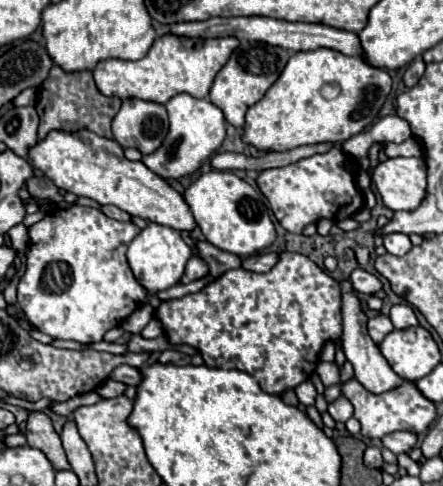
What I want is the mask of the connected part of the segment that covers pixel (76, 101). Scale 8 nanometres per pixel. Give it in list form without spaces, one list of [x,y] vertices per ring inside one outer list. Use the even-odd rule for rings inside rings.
[[[54,65],[46,77],[46,81],[40,87],[40,97],[36,111],[40,115],[40,127],[38,127],[38,137],[46,137],[48,131],[52,129],[62,129],[62,131],[78,131],[88,127],[90,131],[102,135],[102,137],[112,137],[110,131],[110,121],[114,119],[114,113],[120,109],[120,99],[118,97],[106,97],[98,91],[92,79],[92,71],[72,71],[66,73],[58,65]]]

